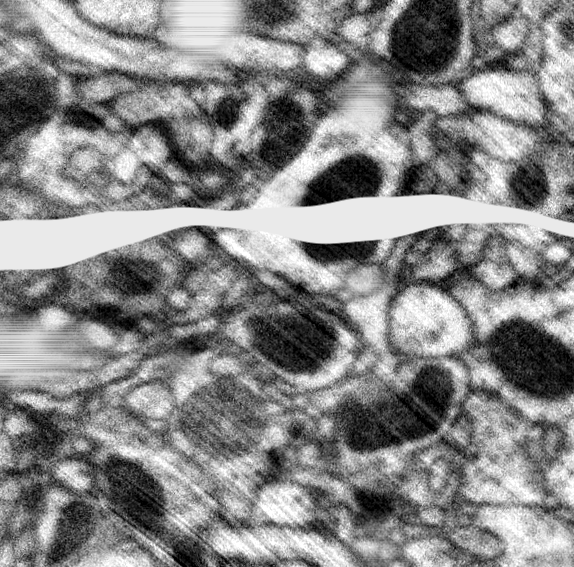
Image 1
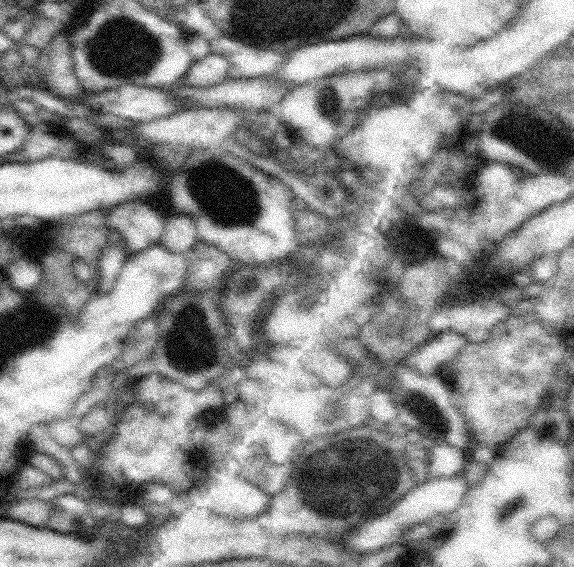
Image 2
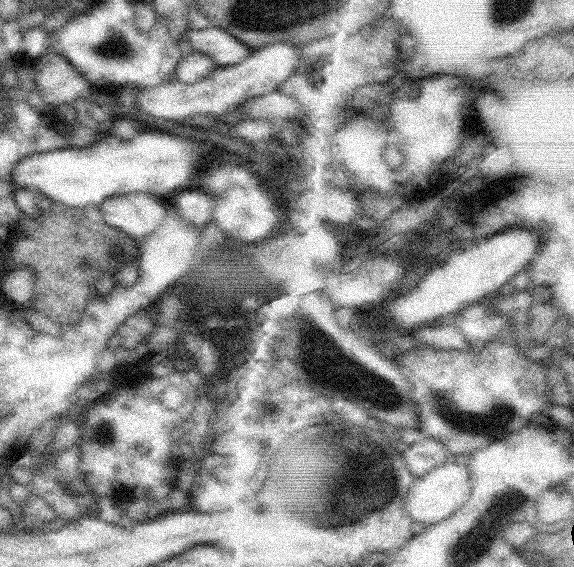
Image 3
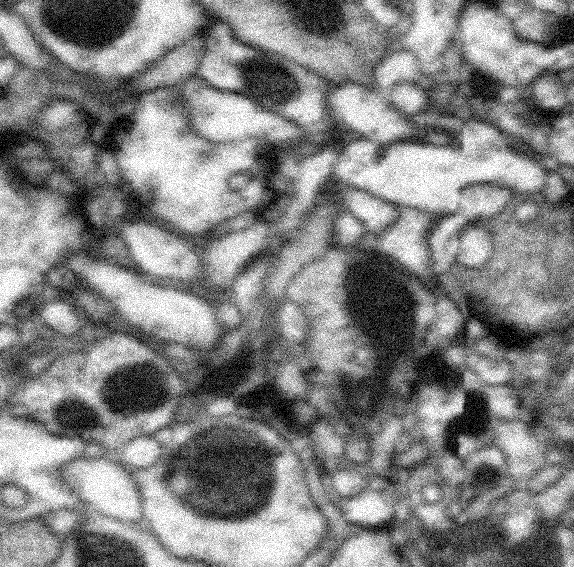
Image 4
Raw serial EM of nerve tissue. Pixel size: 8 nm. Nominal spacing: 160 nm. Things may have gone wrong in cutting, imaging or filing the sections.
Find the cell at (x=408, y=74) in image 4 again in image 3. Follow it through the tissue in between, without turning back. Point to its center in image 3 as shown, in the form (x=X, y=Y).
(x=224, y=50)

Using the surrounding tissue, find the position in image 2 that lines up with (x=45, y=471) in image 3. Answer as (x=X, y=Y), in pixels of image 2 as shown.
(x=60, y=461)

